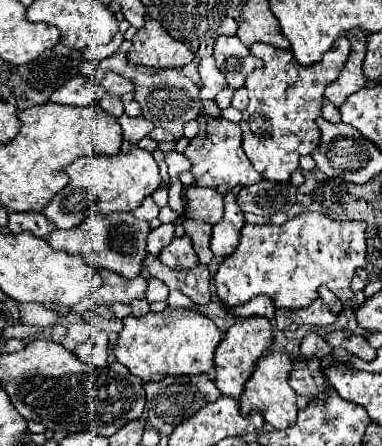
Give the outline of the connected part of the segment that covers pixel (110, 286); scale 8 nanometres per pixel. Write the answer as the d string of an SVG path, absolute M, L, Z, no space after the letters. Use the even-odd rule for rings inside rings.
M99 271L103 277L103 285L95 291L95 303L97 305L107 305L113 301L129 303L133 299L145 299L147 291L147 279L145 277L135 277L135 279L125 279L113 271Z

